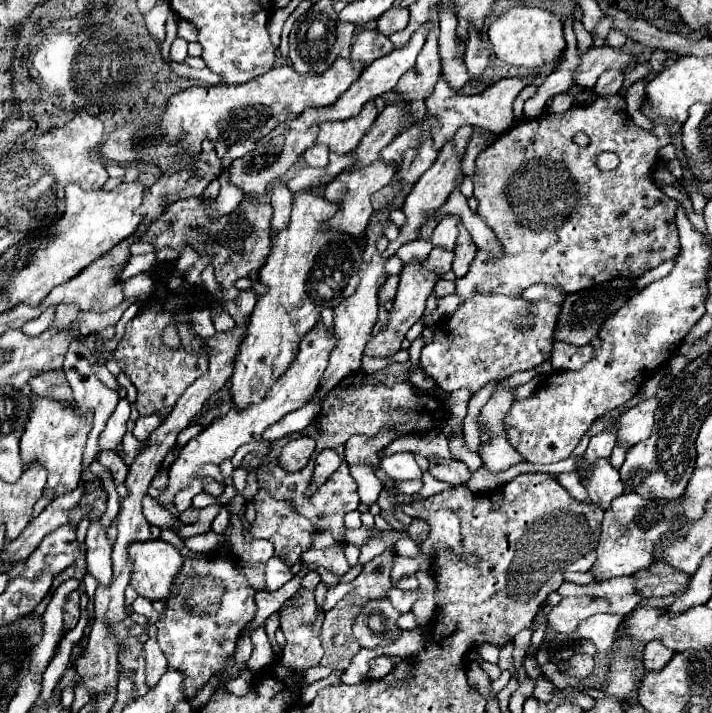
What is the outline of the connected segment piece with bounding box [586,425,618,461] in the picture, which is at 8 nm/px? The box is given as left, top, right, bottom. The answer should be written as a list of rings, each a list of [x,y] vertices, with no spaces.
[[[618,425],[610,427],[608,431],[604,431],[604,433],[600,433],[600,435],[590,439],[590,445],[586,449],[588,461],[596,461],[600,457],[610,457],[612,449],[616,445],[616,429],[618,429]]]

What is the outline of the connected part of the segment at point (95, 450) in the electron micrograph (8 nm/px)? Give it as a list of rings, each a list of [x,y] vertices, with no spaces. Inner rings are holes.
[[[78,337],[70,349],[68,349],[68,355],[66,355],[66,361],[64,361],[64,373],[66,373],[66,379],[74,391],[74,397],[76,397],[76,403],[78,407],[84,407],[84,411],[92,413],[92,431],[88,435],[88,443],[86,443],[86,449],[84,449],[84,469],[88,469],[94,461],[98,461],[98,455],[100,455],[100,445],[98,445],[98,439],[100,439],[100,433],[104,431],[106,427],[106,421],[108,417],[114,413],[116,405],[118,405],[118,393],[114,389],[108,389],[102,381],[98,381],[98,377],[94,375],[92,371],[92,365],[90,365],[90,359],[92,359],[92,351],[90,347],[86,347],[86,337]]]

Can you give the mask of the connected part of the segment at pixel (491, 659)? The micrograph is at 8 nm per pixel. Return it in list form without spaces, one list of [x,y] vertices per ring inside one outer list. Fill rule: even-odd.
[[[482,645],[482,647],[478,647],[478,653],[480,653],[480,657],[484,659],[484,661],[488,661],[488,663],[498,663],[498,653],[500,653],[500,649],[494,645]]]

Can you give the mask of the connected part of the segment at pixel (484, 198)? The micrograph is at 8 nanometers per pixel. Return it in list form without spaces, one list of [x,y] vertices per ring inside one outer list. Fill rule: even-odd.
[[[598,97],[592,105],[578,105],[578,107],[570,107],[566,113],[556,113],[556,115],[548,115],[548,117],[538,117],[538,119],[524,119],[520,121],[518,125],[514,125],[508,133],[500,135],[496,139],[496,143],[492,143],[488,149],[484,149],[478,159],[476,159],[476,173],[474,173],[474,197],[478,199],[478,213],[480,217],[488,223],[488,227],[496,233],[498,241],[502,243],[504,247],[504,257],[502,259],[494,259],[490,253],[486,251],[478,251],[476,259],[472,261],[470,265],[470,271],[468,275],[464,275],[462,279],[456,279],[456,295],[466,301],[468,297],[474,297],[476,293],[480,295],[494,295],[494,293],[500,293],[500,295],[506,295],[506,297],[518,297],[524,289],[528,289],[530,285],[536,285],[536,283],[554,283],[558,285],[560,289],[564,289],[566,293],[578,293],[578,291],[584,291],[588,287],[592,287],[594,283],[596,285],[602,285],[604,281],[612,281],[612,277],[618,277],[620,273],[636,273],[642,275],[644,271],[648,269],[654,269],[658,267],[660,263],[668,261],[668,259],[674,259],[680,251],[680,243],[678,243],[678,233],[676,233],[676,209],[680,207],[678,201],[670,199],[668,195],[664,195],[664,191],[660,187],[656,187],[652,181],[650,181],[650,167],[656,163],[658,159],[658,149],[668,145],[670,143],[670,133],[668,133],[668,127],[654,121],[654,131],[644,131],[642,127],[634,125],[630,121],[630,117],[622,111],[614,111],[604,97]],[[578,131],[584,131],[588,137],[590,137],[590,145],[588,147],[578,147],[574,143],[574,135]],[[602,151],[614,151],[620,158],[620,163],[614,171],[600,171],[596,167],[596,157],[602,153]]]

